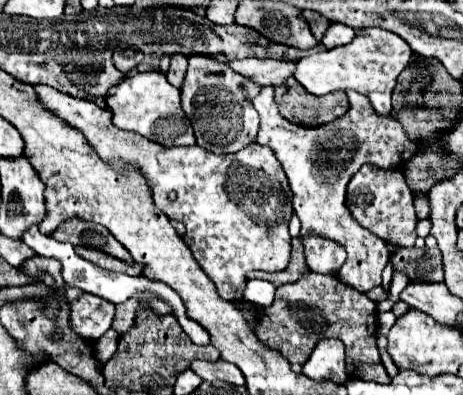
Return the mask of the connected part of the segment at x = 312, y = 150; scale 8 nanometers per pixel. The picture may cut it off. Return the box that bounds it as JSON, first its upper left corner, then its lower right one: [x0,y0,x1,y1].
[252,86,420,292]

